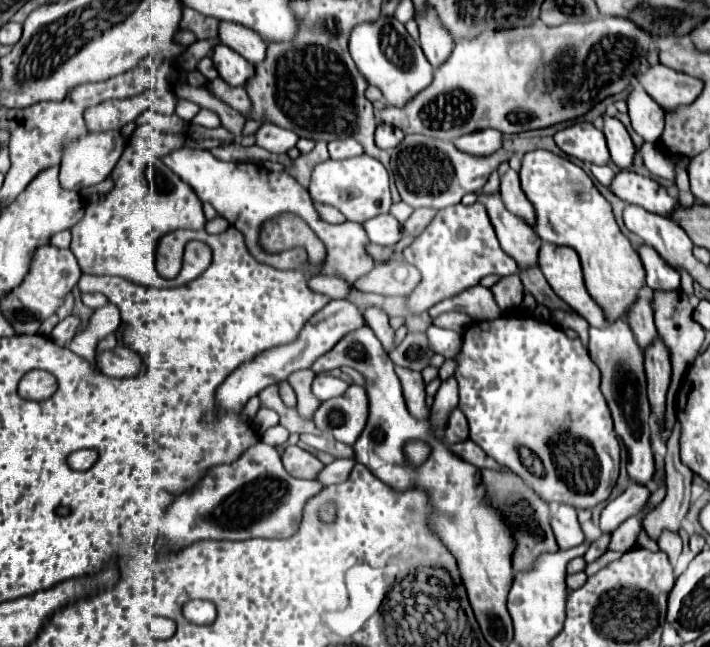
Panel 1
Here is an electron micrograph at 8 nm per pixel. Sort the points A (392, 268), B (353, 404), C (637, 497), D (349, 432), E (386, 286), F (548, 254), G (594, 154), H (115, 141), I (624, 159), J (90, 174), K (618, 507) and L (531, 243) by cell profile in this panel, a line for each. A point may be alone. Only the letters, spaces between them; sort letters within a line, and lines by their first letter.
A E
B D
C K
F
G
H J
I
L

